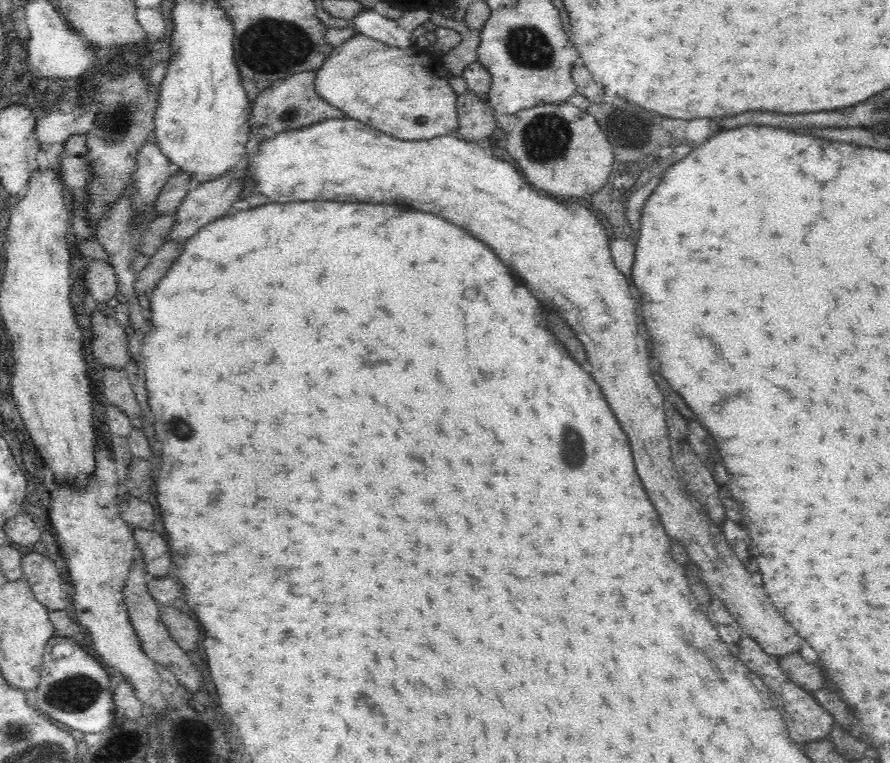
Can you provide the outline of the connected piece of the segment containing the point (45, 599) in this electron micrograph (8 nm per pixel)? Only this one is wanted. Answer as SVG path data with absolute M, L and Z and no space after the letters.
M29 552L21 556L23 581L29 584L34 598L49 611L64 610L70 601L70 591L64 590L62 576L54 563L42 553Z

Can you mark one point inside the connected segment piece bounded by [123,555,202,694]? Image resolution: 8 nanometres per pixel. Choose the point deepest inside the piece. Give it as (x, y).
(155, 639)

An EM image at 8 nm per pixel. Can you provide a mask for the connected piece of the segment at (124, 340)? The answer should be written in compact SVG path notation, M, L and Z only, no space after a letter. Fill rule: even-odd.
M94 311L92 322L92 353L97 362L103 366L124 371L131 362L128 346L129 338L124 327L117 321L113 313L104 316Z

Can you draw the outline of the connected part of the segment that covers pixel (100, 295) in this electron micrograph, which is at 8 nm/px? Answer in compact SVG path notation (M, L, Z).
M94 260L85 272L85 286L94 302L104 304L117 292L116 273L108 262Z

